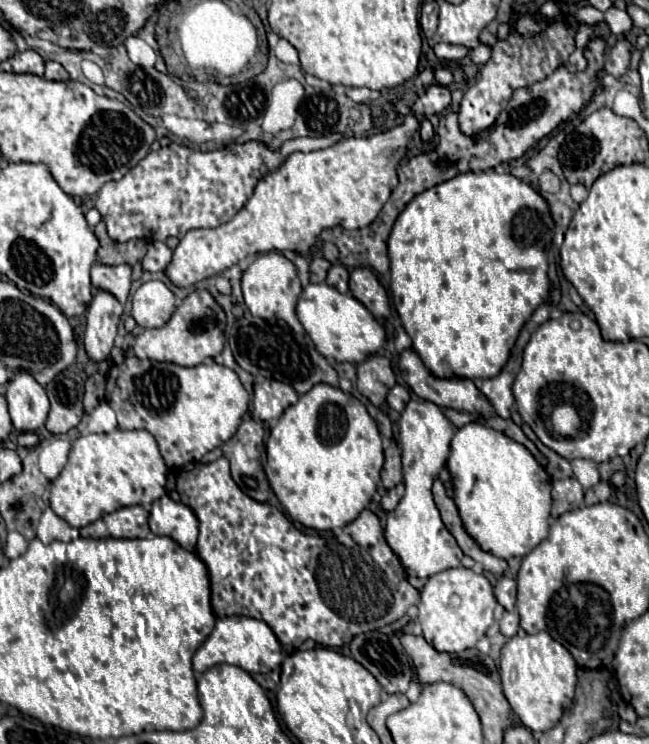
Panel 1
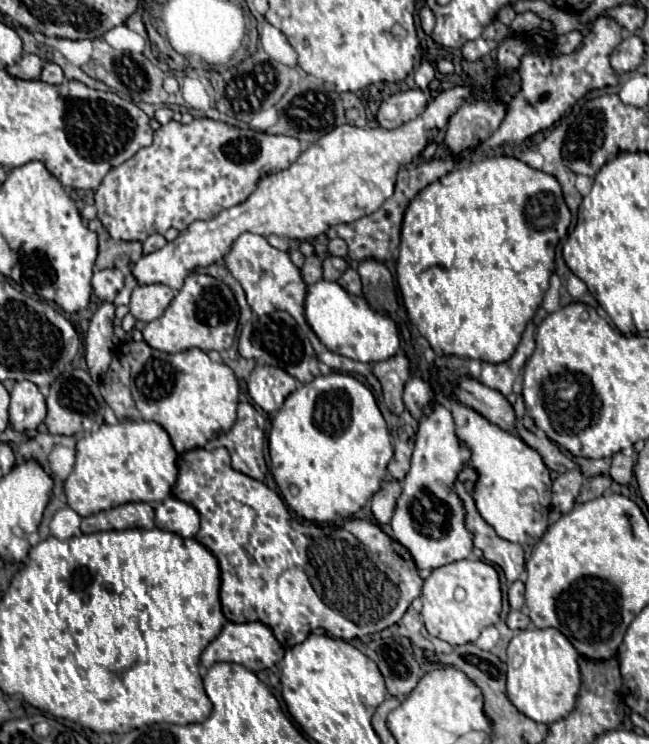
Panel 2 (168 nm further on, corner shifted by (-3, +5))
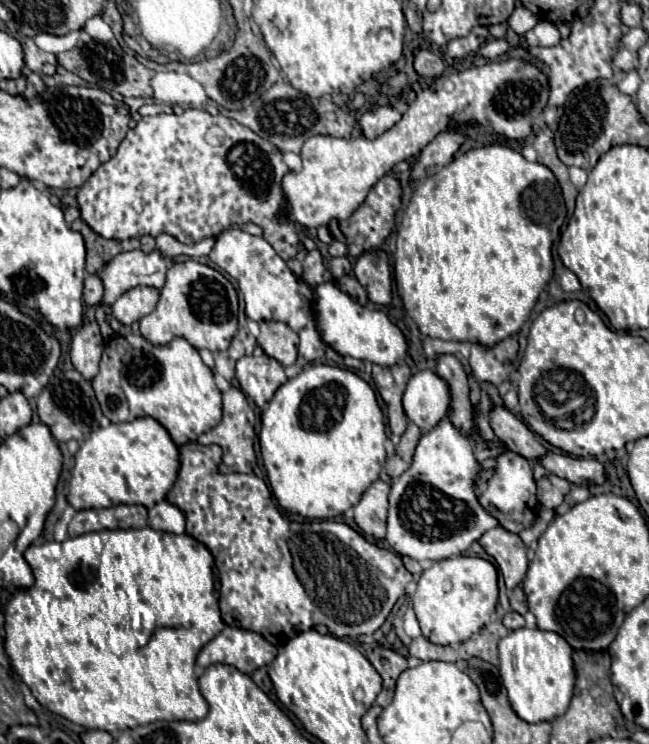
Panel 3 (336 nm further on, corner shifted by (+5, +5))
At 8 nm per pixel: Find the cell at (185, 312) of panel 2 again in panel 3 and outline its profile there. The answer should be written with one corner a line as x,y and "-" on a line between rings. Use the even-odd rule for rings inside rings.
184,261
174,263
168,269
166,285
160,291
156,309
140,319
140,333
152,345
166,345
176,337
184,337
196,349
226,351
232,337
236,335
236,315
238,295
232,283
208,265

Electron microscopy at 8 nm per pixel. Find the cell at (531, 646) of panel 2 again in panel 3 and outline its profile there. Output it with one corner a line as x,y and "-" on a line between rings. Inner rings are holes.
522,627
510,631
498,643
498,653
502,683
518,717
522,717
526,723
540,723
552,721
568,711
576,675
572,665
572,647
564,637
552,631

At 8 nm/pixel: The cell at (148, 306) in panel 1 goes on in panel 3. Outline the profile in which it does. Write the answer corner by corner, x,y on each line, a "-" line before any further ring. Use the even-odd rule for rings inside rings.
134,287
126,291
120,299
116,299
112,307
112,315
122,325
132,325
134,321
140,321
144,315
154,311
158,297
160,291
154,287

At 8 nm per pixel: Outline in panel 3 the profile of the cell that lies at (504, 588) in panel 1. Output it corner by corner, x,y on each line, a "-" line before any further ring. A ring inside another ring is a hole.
514,587
514,589
510,591
508,599
510,599
510,607
512,607
514,611
518,611
520,615
524,615
524,613
528,611
528,607
526,607
526,597
524,597
524,591
522,591
520,587

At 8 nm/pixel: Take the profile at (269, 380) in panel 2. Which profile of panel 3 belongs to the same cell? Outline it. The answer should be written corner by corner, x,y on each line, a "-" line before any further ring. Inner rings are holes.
266,355
262,357
242,357
236,363
235,377
240,383
240,389
260,407
266,409
270,403
272,395
280,385
286,383
284,369
276,359
268,359

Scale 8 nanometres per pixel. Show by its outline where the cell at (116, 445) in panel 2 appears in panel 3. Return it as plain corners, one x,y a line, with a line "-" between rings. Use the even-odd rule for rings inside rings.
102,417
99,427
80,445
74,459
76,465
70,477
68,503
76,511
120,503
154,507
170,491
180,467
178,447
172,443
168,431
164,431
164,427
160,427
152,417
124,423
112,423

